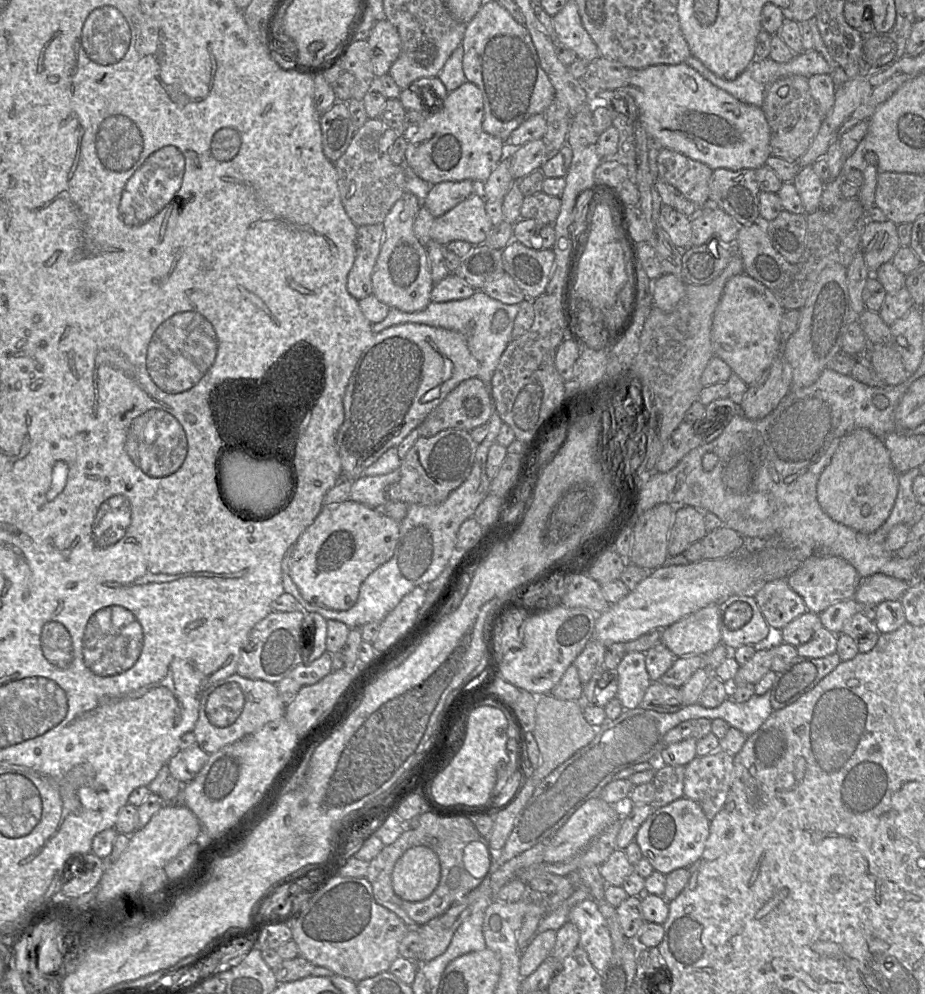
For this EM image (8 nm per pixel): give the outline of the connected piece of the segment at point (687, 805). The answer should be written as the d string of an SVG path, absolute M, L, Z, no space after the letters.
M683 796L654 810L639 827L634 841L653 869L667 875L679 868L688 869L700 858L709 836L709 825L702 808Z

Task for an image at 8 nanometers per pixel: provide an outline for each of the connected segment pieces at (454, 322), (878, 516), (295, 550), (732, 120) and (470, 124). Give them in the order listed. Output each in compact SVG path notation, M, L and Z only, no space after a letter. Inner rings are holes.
M476 290L469 298L440 303L430 302L423 310L417 312L403 312L396 308L390 308L385 319L379 323L372 324L371 328L373 333L376 334L390 326L409 322L445 328L461 333L466 338L471 354L479 362L477 378L484 383L490 392L492 377L495 373L501 355L511 341L514 320L517 316L519 308L519 304L505 304L491 298L482 290ZM498 310L504 310L507 313L508 323L502 331L493 332L491 330L491 320L494 313Z
M858 428L840 439L830 463L817 482L817 500L833 520L861 533L872 533L890 515L899 488L899 473L894 468L883 439Z
M349 499L322 507L313 523L304 530L291 549L290 577L306 601L330 610L348 610L355 604L362 582L392 557L399 530L400 523L394 519Z
M686 63L659 64L637 69L630 82L619 90L630 95L638 108L638 120L648 137L660 148L668 148L702 162L712 170L757 169L771 156L771 130L761 107L740 102L715 86Z
M466 81L444 99L439 99L435 111L432 103L428 103L427 109L431 113L427 113L426 122L422 121L408 135L402 135L408 141L405 160L413 172L429 184L462 180L485 182L507 154L509 145L483 130L484 100L481 90Z

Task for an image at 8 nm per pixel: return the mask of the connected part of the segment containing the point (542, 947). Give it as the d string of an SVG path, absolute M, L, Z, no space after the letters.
M546 930L536 933L520 955L520 975L531 975L553 951L556 931Z

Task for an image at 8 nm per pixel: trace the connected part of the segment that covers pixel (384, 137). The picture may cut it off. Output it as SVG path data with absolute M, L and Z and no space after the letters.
M368 118L355 132L344 154L334 163L343 207L357 227L383 223L394 203L406 192L405 172L389 156L389 148L396 137L396 131L379 118Z

